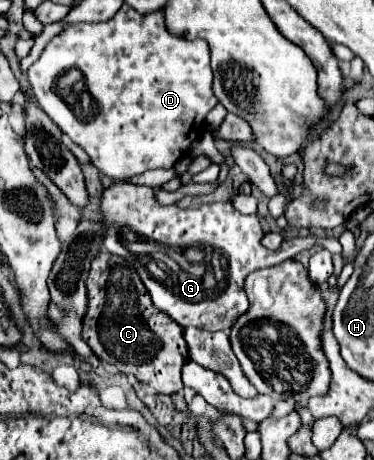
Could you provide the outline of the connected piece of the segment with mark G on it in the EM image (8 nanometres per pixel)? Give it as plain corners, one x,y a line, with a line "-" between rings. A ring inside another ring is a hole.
118,181
104,191
100,211
108,225
104,247
136,267
156,309
182,327
192,325
206,331
226,331
250,307
244,293
248,273
278,265
316,245
328,249
332,255
342,253
338,239
314,235
286,239
278,251
270,251
262,245
264,231
258,217
242,215
232,203
208,203
198,209
162,207
150,187
128,181

